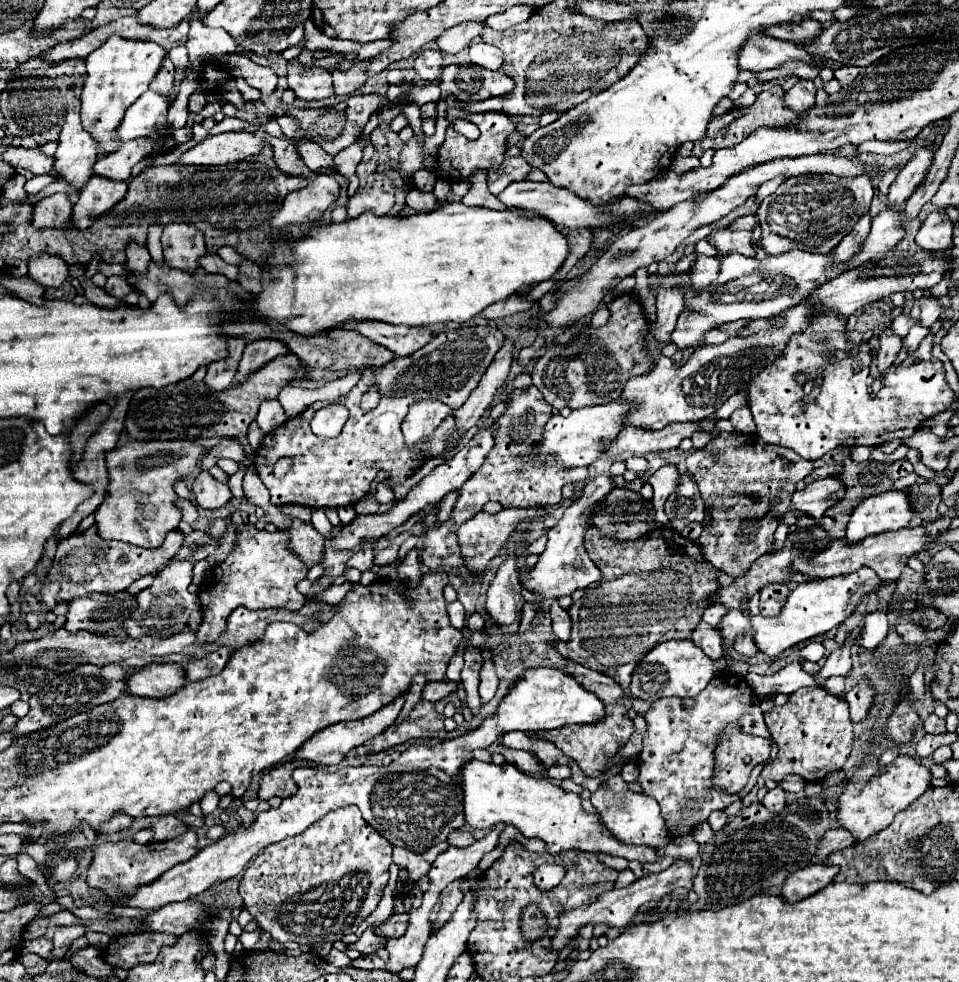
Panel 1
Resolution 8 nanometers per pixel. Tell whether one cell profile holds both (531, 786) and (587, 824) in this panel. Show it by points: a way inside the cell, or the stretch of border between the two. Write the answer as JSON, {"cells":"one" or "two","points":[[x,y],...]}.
{"cells":"one","points":[[534,792],[570,825]]}

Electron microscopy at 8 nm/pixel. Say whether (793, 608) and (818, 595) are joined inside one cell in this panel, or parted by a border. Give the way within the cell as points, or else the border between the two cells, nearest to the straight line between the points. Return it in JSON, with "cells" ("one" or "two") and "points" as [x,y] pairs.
{"cells":"one","points":[[792,607]]}

